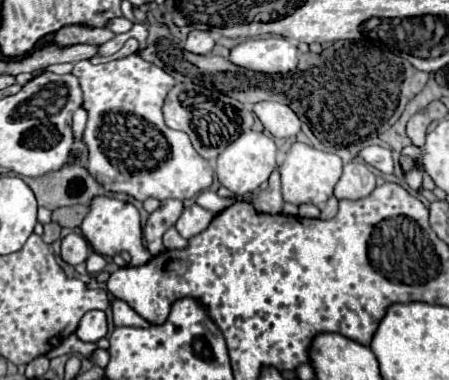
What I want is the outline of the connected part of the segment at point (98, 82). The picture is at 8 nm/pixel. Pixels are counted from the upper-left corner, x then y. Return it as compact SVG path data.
M138 52L122 60L80 60L74 64L72 74L80 80L84 92L82 106L88 110L88 124L82 136L88 146L88 162L84 166L88 168L88 172L94 172L96 180L106 190L124 192L134 196L136 200L190 200L212 186L212 164L194 150L190 138L184 132L172 130L164 124L162 104L168 90L174 86L174 78L170 74L146 62Z

